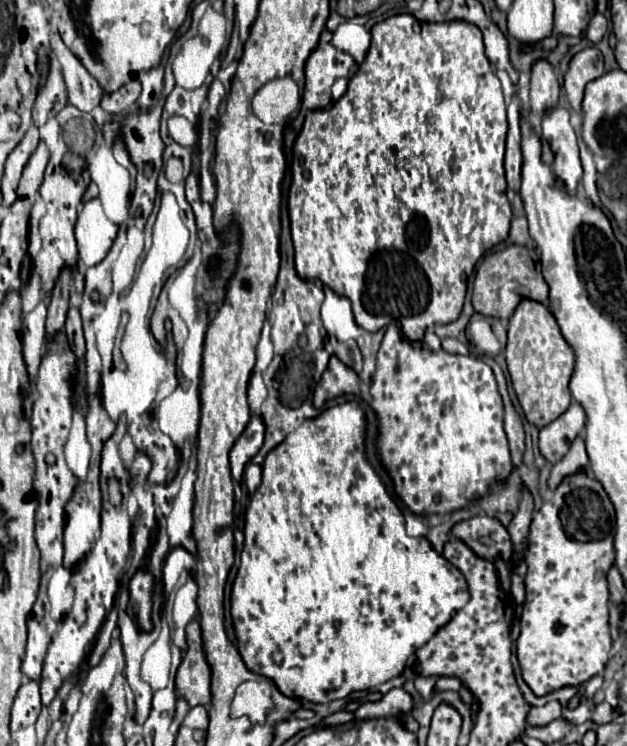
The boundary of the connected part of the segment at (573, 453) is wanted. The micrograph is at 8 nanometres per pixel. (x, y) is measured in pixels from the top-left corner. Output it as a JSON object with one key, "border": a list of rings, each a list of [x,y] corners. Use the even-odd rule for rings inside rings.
{"border":[[[582,438],[574,440],[574,444],[566,452],[566,456],[552,466],[550,478],[548,478],[548,488],[556,490],[566,476],[572,476],[578,472],[586,472],[586,474],[590,472],[590,462],[588,462],[588,454],[586,454]]]}

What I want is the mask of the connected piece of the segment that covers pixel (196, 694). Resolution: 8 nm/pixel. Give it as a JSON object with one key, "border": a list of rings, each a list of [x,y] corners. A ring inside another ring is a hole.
{"border":[[[194,620],[186,626],[188,634],[188,650],[176,674],[176,688],[182,698],[188,700],[190,706],[208,706],[212,702],[210,680],[212,670],[204,654],[202,646],[202,628]]]}

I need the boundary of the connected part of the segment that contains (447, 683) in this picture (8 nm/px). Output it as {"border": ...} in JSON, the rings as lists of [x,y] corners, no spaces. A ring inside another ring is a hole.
{"border":[[[442,676],[438,678],[438,684],[436,684],[438,692],[440,690],[460,690],[460,688],[462,688],[462,682],[456,676]]]}

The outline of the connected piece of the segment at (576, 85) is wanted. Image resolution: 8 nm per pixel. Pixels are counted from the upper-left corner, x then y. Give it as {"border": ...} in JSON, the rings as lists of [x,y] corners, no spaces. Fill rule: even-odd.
{"border":[[[594,46],[578,52],[570,60],[570,68],[564,78],[564,90],[566,90],[566,98],[568,98],[574,112],[582,112],[586,84],[604,76],[604,74],[606,74],[606,70],[604,70],[602,54]]]}

